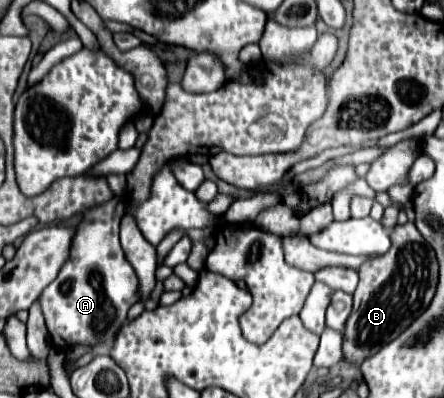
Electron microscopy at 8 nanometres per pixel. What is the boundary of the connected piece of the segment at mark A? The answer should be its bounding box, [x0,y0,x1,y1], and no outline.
[39,197,137,349]

